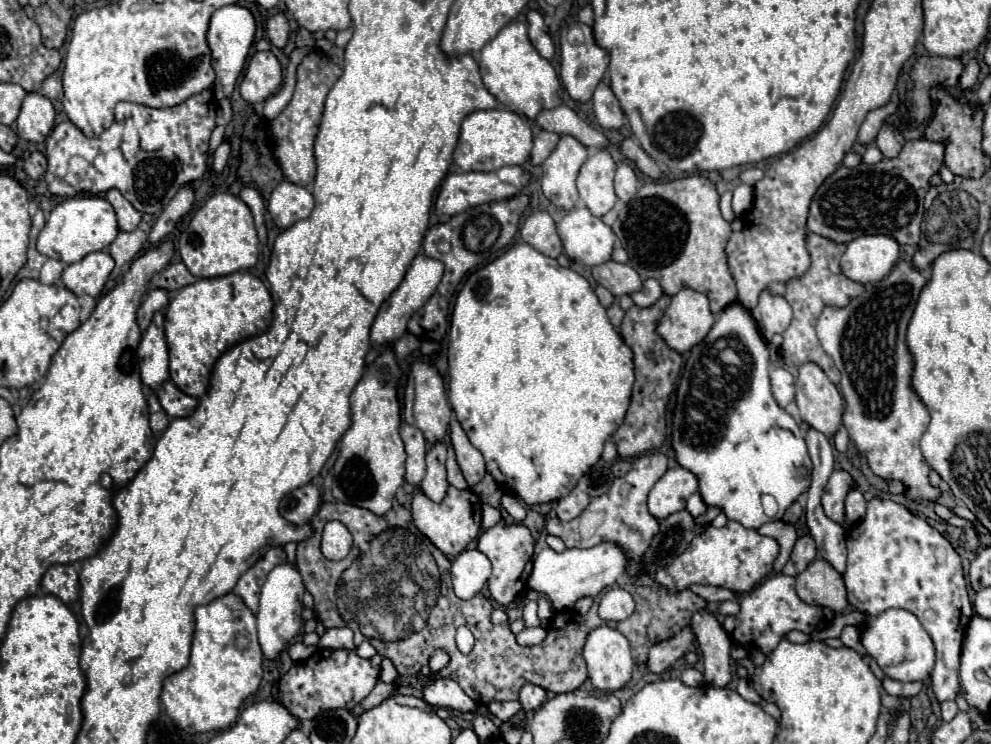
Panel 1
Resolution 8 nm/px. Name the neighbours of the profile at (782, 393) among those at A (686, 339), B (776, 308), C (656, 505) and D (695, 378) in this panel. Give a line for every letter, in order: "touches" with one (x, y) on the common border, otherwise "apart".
A: apart
B: apart
C: apart
D: touches (771, 390)

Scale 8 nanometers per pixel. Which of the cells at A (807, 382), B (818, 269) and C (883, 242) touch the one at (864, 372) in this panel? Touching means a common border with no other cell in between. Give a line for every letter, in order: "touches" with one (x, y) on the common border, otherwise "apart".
A: touches (844, 404)
B: touches (819, 340)
C: touches (885, 276)

